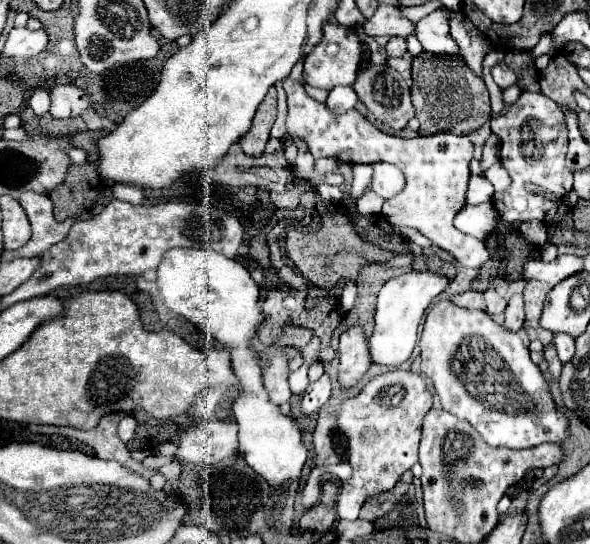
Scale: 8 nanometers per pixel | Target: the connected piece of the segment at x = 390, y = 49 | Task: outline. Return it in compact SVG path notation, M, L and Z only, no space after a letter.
M396 36L396 38L392 38L386 44L386 54L388 56L402 56L404 52L406 52L406 44L404 44L404 38L402 36Z

